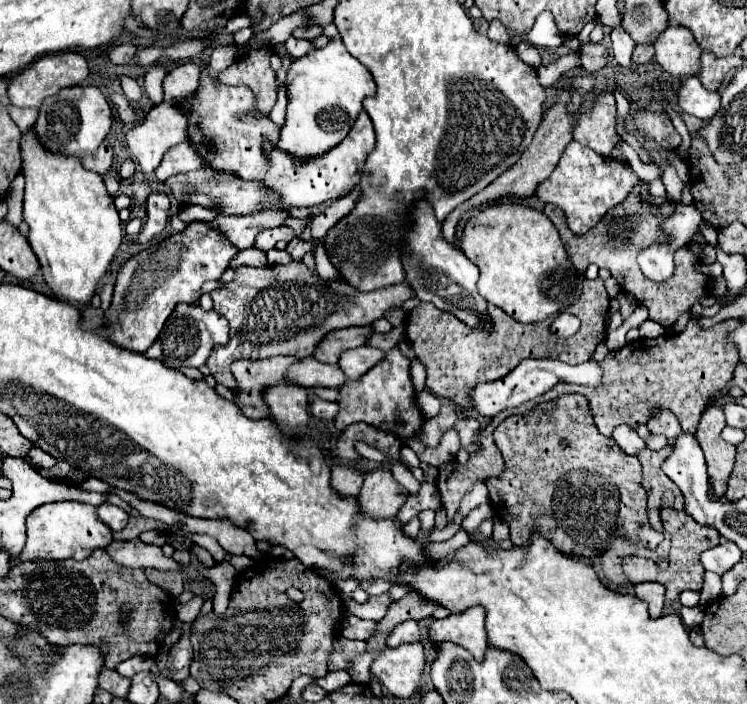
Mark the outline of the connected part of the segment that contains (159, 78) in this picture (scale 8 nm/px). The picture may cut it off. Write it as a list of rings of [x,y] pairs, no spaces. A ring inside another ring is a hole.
[[[159,65],[151,67],[145,75],[145,93],[153,105],[163,101],[163,77],[165,77],[165,69]]]

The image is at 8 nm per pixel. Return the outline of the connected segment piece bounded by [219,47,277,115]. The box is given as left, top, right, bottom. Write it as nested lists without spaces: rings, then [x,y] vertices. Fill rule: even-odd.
[[[269,47],[251,49],[241,53],[235,63],[219,73],[223,85],[245,85],[255,95],[255,105],[259,115],[269,115],[277,101],[275,71],[269,67],[269,57],[273,51]]]

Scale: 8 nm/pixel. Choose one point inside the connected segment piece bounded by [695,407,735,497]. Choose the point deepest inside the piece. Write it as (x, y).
(720, 456)

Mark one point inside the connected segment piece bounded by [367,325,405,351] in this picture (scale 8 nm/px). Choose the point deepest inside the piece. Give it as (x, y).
(384, 342)

